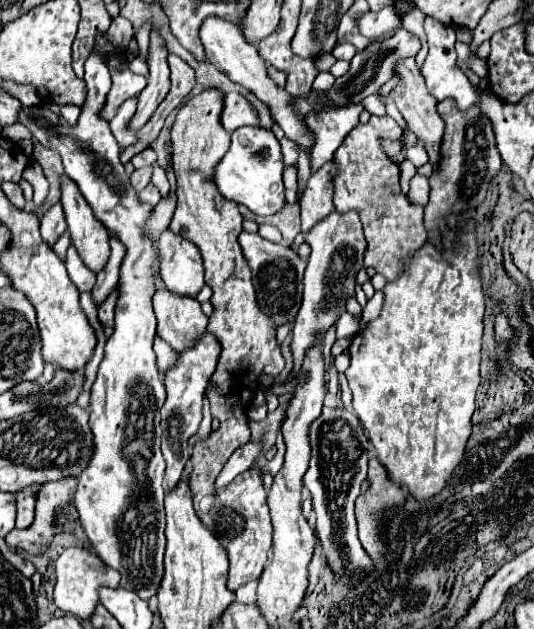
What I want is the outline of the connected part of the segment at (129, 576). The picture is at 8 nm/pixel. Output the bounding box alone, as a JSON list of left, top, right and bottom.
[60,51,166,601]

